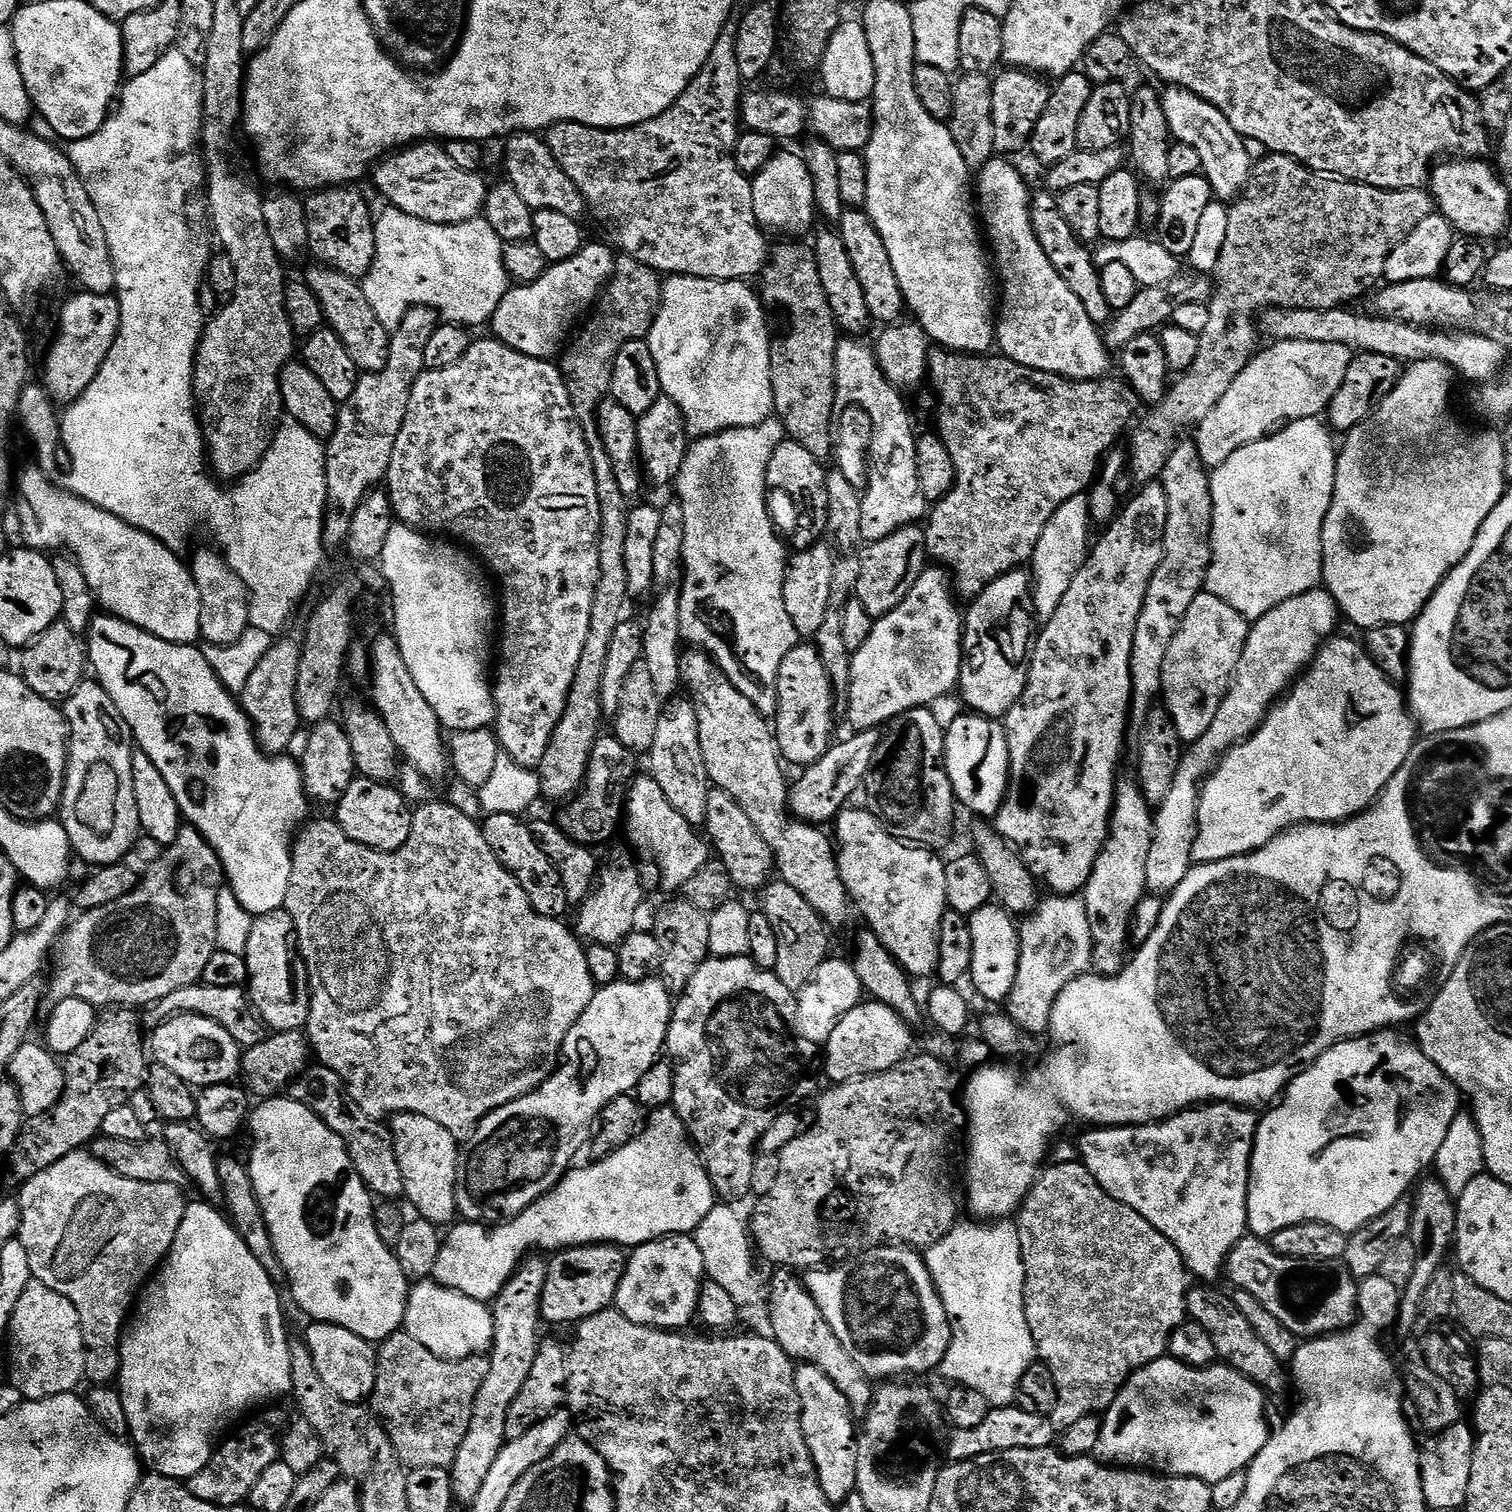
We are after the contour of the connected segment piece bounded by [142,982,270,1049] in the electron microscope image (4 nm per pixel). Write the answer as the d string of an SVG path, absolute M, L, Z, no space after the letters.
M203 982L182 986L182 990L174 990L174 994L166 994L166 998L162 998L158 1003L145 1007L142 1012L142 1023L145 1029L155 1030L159 1024L181 1014L205 1016L218 1022L218 1026L222 1026L222 1030L226 1030L230 1038L239 1042L241 1049L258 1046L258 1042L262 1042L270 1035L270 1029L264 1025L264 1019L257 1014L252 997L244 988L210 986Z

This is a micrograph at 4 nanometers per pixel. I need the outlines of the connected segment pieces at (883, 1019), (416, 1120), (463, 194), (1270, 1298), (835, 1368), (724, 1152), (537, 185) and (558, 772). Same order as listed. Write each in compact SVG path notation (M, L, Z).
M869 999L867 1002L860 1003L850 1014L846 1014L834 1026L834 1034L830 1034L826 1051L828 1057L823 1057L822 1072L829 1076L829 1081L843 1082L846 1080L857 1080L859 1076L877 1076L879 1072L885 1072L901 1064L911 1053L912 1046L911 1025L908 1025L894 1009L885 1004L879 1004L877 1000Z
M399 1112L398 1115L391 1117L390 1127L398 1154L398 1166L402 1170L404 1196L416 1207L415 1215L419 1219L437 1226L445 1226L444 1224L448 1223L451 1225L458 1216L456 1183L462 1163L462 1148L461 1145L456 1145L459 1144L457 1137L452 1136L450 1130L446 1130L446 1126L438 1126L438 1122L434 1122L434 1118L422 1118L422 1114L413 1112Z
M417 142L385 156L375 165L370 180L393 208L426 222L461 224L483 213L490 184L482 177L480 172L458 170L439 143Z
M1245 1234L1230 1250L1226 1265L1227 1279L1232 1279L1233 1289L1254 1294L1286 1330L1298 1338L1330 1336L1356 1323L1360 1310L1360 1284L1343 1260L1299 1260L1286 1258L1273 1250L1267 1239Z
M777 1267L768 1284L768 1324L772 1327L771 1339L793 1361L800 1364L813 1364L818 1370L823 1370L830 1382L842 1390L842 1398L852 1407L857 1417L863 1418L868 1414L868 1408L872 1405L874 1395L873 1381L864 1373L862 1366L850 1358L846 1346L838 1342L838 1334L830 1330L830 1322L822 1318L822 1310L818 1302L810 1294L807 1283L800 1280L795 1271Z
M749 955L738 958L722 958L712 956L704 961L702 966L690 978L690 982L679 993L672 1009L672 1021L668 1027L668 1042L666 1045L666 1056L673 1068L674 1092L670 1107L678 1114L678 1118L688 1128L688 1134L692 1137L692 1143L696 1145L700 1159L704 1162L704 1169L708 1172L708 1177L712 1183L712 1189L716 1191L717 1197L724 1202L736 1202L743 1196L753 1195L752 1183L754 1182L754 1162L758 1155L758 1145L763 1136L770 1129L774 1122L783 1112L791 1112L811 1094L816 1088L816 1072L818 1076L818 1056L816 1052L818 1045L802 1038L796 1029L796 997L797 993L793 989L787 988L780 980L775 971L767 968L759 968L752 961Z
M513 134L507 137L504 148L504 168L508 171L507 183L518 190L518 195L525 200L533 212L538 210L554 210L558 214L566 214L566 218L580 220L586 212L584 200L580 192L566 178L566 170L558 166L554 154L548 149L547 143L536 134Z
M617 255L616 269L608 279L608 285L602 289L590 315L583 321L584 329L575 333L576 341L563 349L558 360L560 373L564 375L564 385L574 405L574 414L584 429L590 458L594 462L594 482L598 486L600 507L600 573L594 590L594 606L590 606L590 634L586 634L586 647L582 650L582 659L578 661L578 670L574 670L574 682L570 682L570 690L566 694L566 710L562 710L562 718L558 718L558 726L554 726L550 746L546 746L546 754L542 754L538 765L540 794L545 801L567 802L579 792L586 778L596 739L602 735L600 720L605 719L602 710L602 673L606 670L606 653L610 650L610 641L614 639L614 630L618 630L626 618L624 607L630 603L626 582L626 522L630 500L618 487L618 478L614 478L610 454L606 454L602 434L596 427L596 411L603 400L609 399L618 350L622 350L626 342L645 339L652 329L656 311L660 309L661 291L661 273L640 264L634 258Z

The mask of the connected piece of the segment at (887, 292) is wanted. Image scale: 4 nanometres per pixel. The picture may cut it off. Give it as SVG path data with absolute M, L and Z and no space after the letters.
M845 210L838 221L838 231L854 262L854 274L858 274L858 283L862 286L862 298L866 298L866 310L873 321L881 320L881 325L895 324L906 312L904 296L898 286L898 274L894 274L894 256L890 244L884 241L880 228L867 216L864 210Z

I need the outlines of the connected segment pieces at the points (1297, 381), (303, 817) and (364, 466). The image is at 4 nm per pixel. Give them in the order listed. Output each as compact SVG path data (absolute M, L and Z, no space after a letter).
M1277 340L1269 344L1265 352L1264 349L1257 351L1252 361L1246 366L1246 370L1242 370L1242 374L1234 378L1230 390L1222 394L1218 406L1214 406L1214 410L1206 414L1200 427L1195 429L1194 443L1200 455L1200 461L1209 470L1222 466L1222 462L1226 462L1226 458L1230 458L1234 450L1242 450L1242 446L1264 440L1287 424L1294 423L1295 420L1323 417L1328 407L1332 405L1334 394L1342 390L1342 382L1346 382L1346 374L1354 359L1353 350L1346 344L1338 342Z
M97 614L93 616L92 625L86 633L86 660L91 671L92 668L96 671L94 673L95 679L104 687L106 694L110 694L110 698L114 698L114 706L118 706L122 718L128 723L135 747L144 752L146 758L150 758L150 762L154 762L154 766L158 766L162 778L166 778L166 786L170 786L170 794L174 794L174 798L178 802L181 817L191 827L197 828L206 838L206 842L210 842L210 846L218 854L218 858L224 867L227 883L230 885L232 893L238 898L238 902L242 902L242 906L254 918L281 911L286 898L286 890L290 886L294 837L301 825L309 819L308 804L310 805L310 797L304 791L304 775L300 772L299 763L295 759L291 760L291 755L269 754L261 749L256 742L256 730L252 727L248 715L240 707L239 699L229 692L228 688L218 678L218 674L214 674L210 662L206 662L203 651L199 647L166 642L162 638L120 619L119 616Z
M418 306L409 310L402 318L402 322L390 333L392 341L388 347L388 361L384 369L361 375L359 382L354 386L354 394L350 394L350 398L339 405L334 434L328 437L324 454L328 483L328 501L324 507L325 549L332 550L339 544L341 547L347 541L350 524L354 522L358 506L368 497L369 492L385 483L392 456L398 451L399 444L396 443L400 440L400 431L406 428L412 387L426 370L424 366L426 342L430 342L430 334L434 334L437 323L438 313L433 308Z

